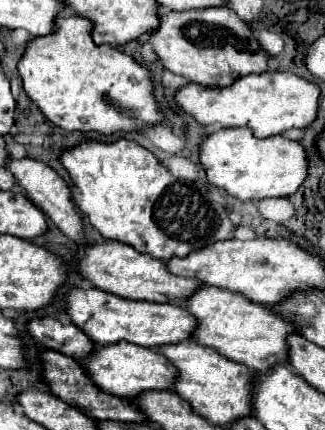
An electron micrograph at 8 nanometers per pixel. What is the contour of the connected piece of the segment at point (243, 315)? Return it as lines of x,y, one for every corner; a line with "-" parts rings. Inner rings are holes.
213,286
199,288
185,304
187,308
199,322
197,332
193,334
191,340
209,346
229,360
235,360
239,364
245,364
249,368
255,368
259,372
271,370
275,364
285,364
289,358
289,346
287,346
287,336
291,334
301,334
289,320
281,318
277,312
273,312
269,306
253,302
245,298
243,294
231,292
231,290
221,290

